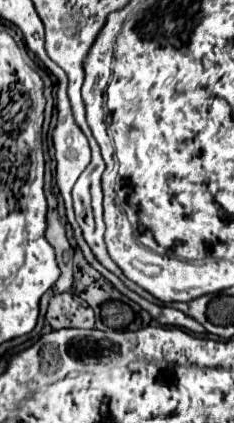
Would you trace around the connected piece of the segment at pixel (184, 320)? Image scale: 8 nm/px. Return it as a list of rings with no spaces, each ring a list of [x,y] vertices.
[[[129,295],[133,297],[135,303],[139,303],[153,319],[157,319],[161,325],[169,325],[169,327],[181,327],[181,329],[189,329],[189,331],[195,331],[195,333],[203,333],[203,325],[197,323],[195,319],[191,319],[189,315],[173,309],[173,307],[165,307],[165,305],[155,305],[147,299],[143,299],[141,295]]]

